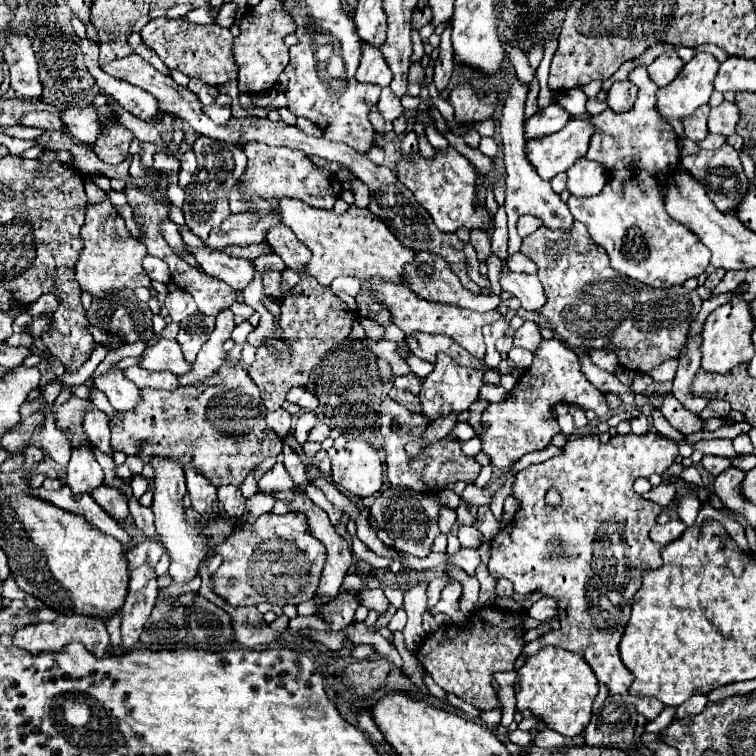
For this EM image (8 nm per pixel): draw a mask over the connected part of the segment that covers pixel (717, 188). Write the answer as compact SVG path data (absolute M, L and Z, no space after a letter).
M722 145L720 149L716 151L698 151L696 155L690 155L690 157L682 157L682 165L696 177L702 181L708 197L714 201L714 205L724 211L724 213L730 213L746 195L746 191L750 189L748 185L748 177L744 175L744 169L742 169L742 163L740 163L740 157L738 153L730 147L730 145Z

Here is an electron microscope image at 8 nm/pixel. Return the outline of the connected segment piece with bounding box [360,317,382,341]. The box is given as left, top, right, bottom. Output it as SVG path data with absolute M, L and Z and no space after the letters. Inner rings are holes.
M362 317L360 323L362 323L362 327L366 329L366 333L368 333L374 341L378 341L378 337L382 335L382 327L380 327L374 319L370 319L370 317Z

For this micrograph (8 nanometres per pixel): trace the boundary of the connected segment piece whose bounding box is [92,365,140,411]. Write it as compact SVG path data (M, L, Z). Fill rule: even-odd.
M114 365L104 375L94 377L92 383L96 389L100 389L108 397L108 401L112 403L116 411L134 409L140 401L140 389L132 385L132 381L124 377L124 371Z

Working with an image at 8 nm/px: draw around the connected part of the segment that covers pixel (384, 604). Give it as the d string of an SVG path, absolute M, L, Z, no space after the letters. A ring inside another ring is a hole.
M362 589L357 590L357 597L363 606L374 609L378 615L384 615L390 607L390 601L386 599L382 589Z

